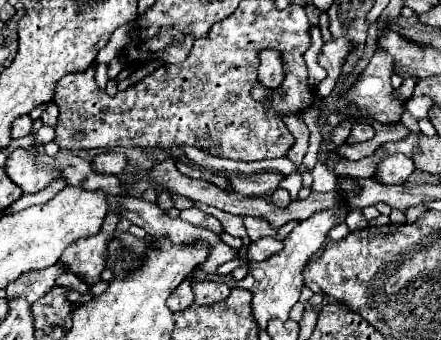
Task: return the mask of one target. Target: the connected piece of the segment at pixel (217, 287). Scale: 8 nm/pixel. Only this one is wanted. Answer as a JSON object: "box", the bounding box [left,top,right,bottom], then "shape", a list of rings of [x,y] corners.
{"box":[192,281,230,305],"shape":[[[194,281],[192,283],[196,303],[198,305],[212,305],[218,301],[224,301],[230,295],[230,287],[220,281]]]}

